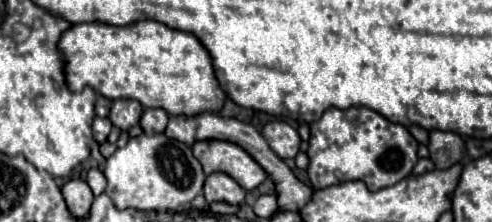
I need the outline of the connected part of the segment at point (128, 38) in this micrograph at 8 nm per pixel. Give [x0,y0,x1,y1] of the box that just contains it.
[61,20,225,116]

